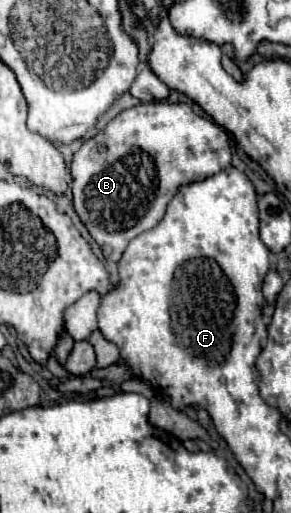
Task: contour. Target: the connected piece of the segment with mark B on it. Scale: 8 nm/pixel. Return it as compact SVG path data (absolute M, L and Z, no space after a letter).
M142 103L118 113L102 131L84 141L72 161L74 209L108 261L120 261L128 243L152 229L166 213L166 205L180 185L206 179L230 165L230 143L226 131L214 121L200 117L186 103Z

